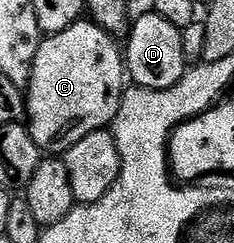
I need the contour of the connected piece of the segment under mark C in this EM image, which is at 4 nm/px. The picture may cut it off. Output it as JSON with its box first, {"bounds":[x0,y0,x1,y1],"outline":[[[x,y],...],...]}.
{"bounds":[25,19,127,155],"outline":[[[82,19],[75,22],[71,27],[67,27],[67,31],[50,33],[42,40],[41,46],[39,47],[39,55],[35,55],[35,63],[31,67],[31,79],[29,80],[27,92],[25,93],[25,108],[27,110],[27,128],[29,133],[35,139],[38,147],[46,154],[64,155],[71,146],[79,143],[79,139],[83,139],[83,135],[94,133],[100,129],[109,129],[110,126],[112,126],[118,111],[121,110],[121,97],[125,94],[126,88],[127,70],[122,46],[119,44],[118,38],[108,33],[103,27],[99,27],[96,21],[92,19]]]}

